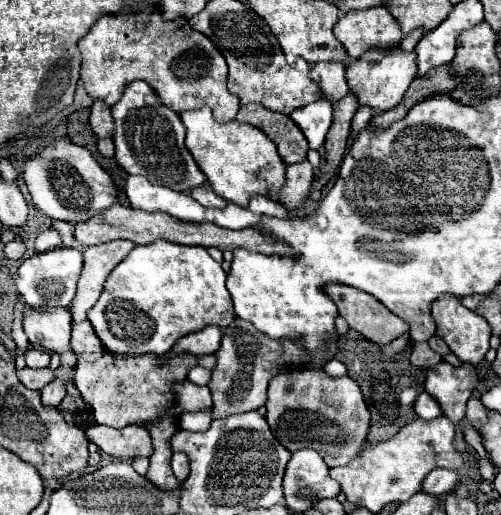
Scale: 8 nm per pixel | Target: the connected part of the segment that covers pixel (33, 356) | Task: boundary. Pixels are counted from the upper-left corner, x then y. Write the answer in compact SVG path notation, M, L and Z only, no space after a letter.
M42 349L26 351L24 359L26 359L26 365L32 367L32 369L42 369L42 367L48 367L48 363L50 363L50 355Z

